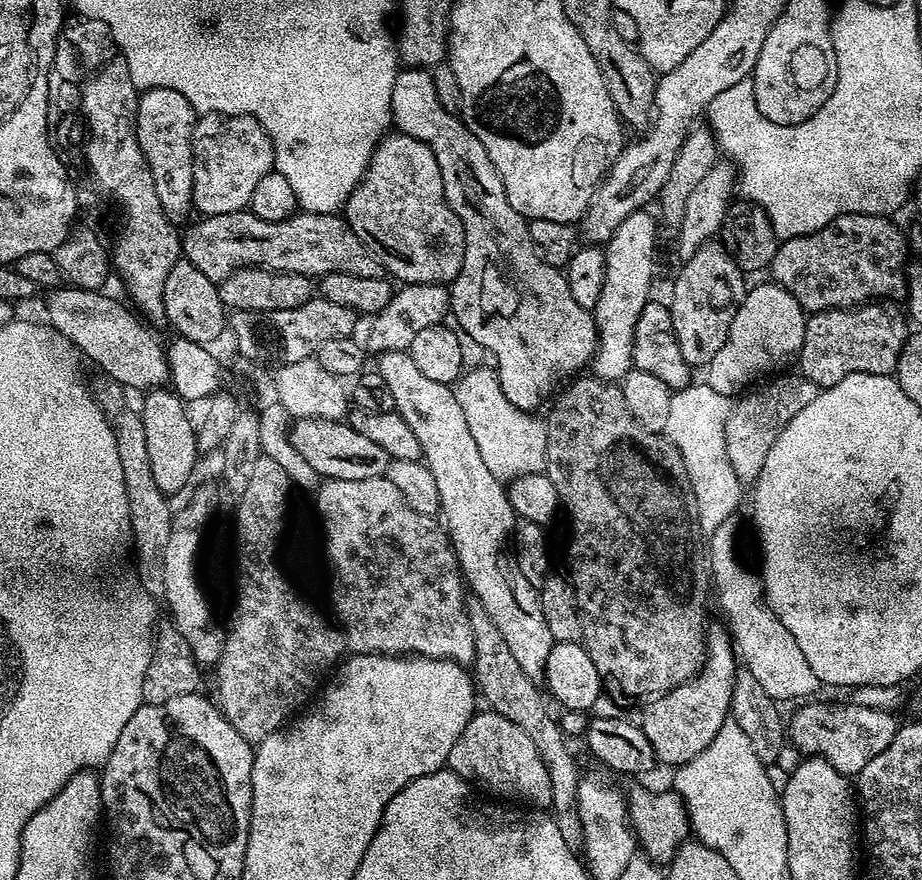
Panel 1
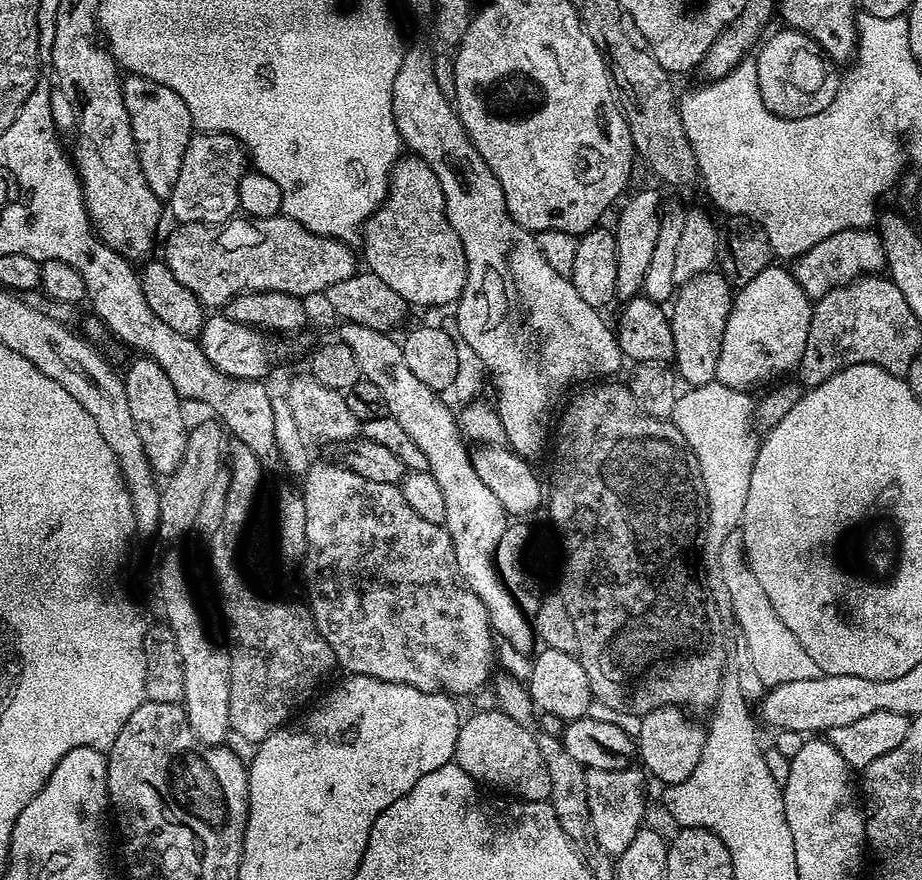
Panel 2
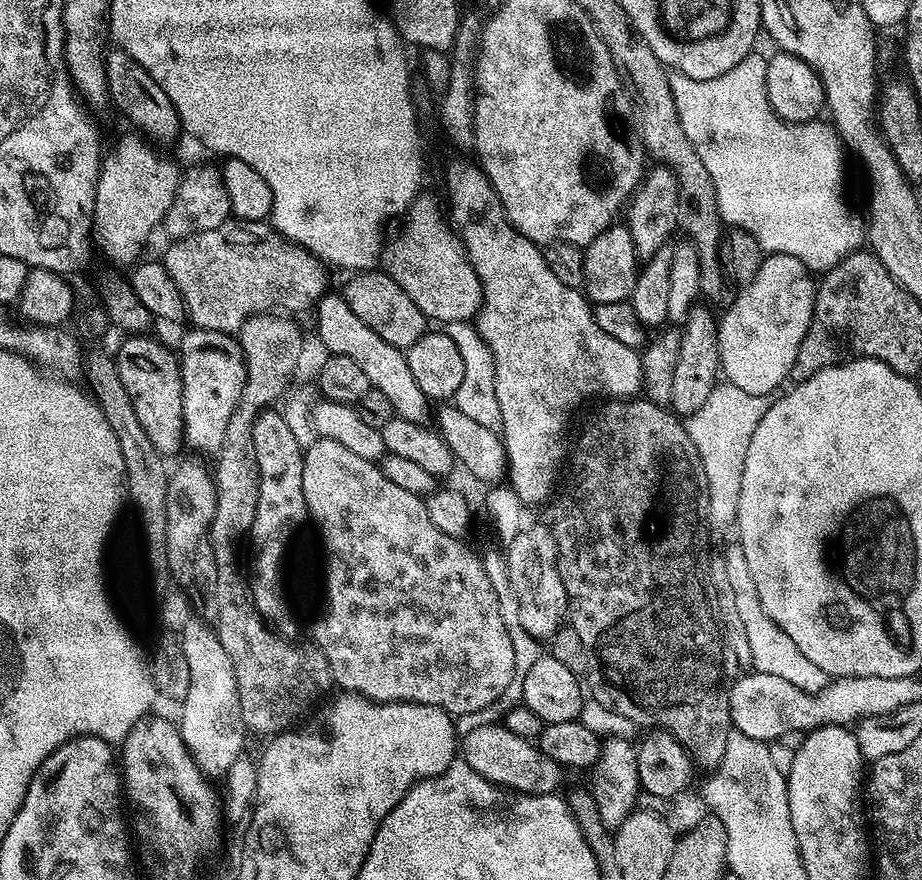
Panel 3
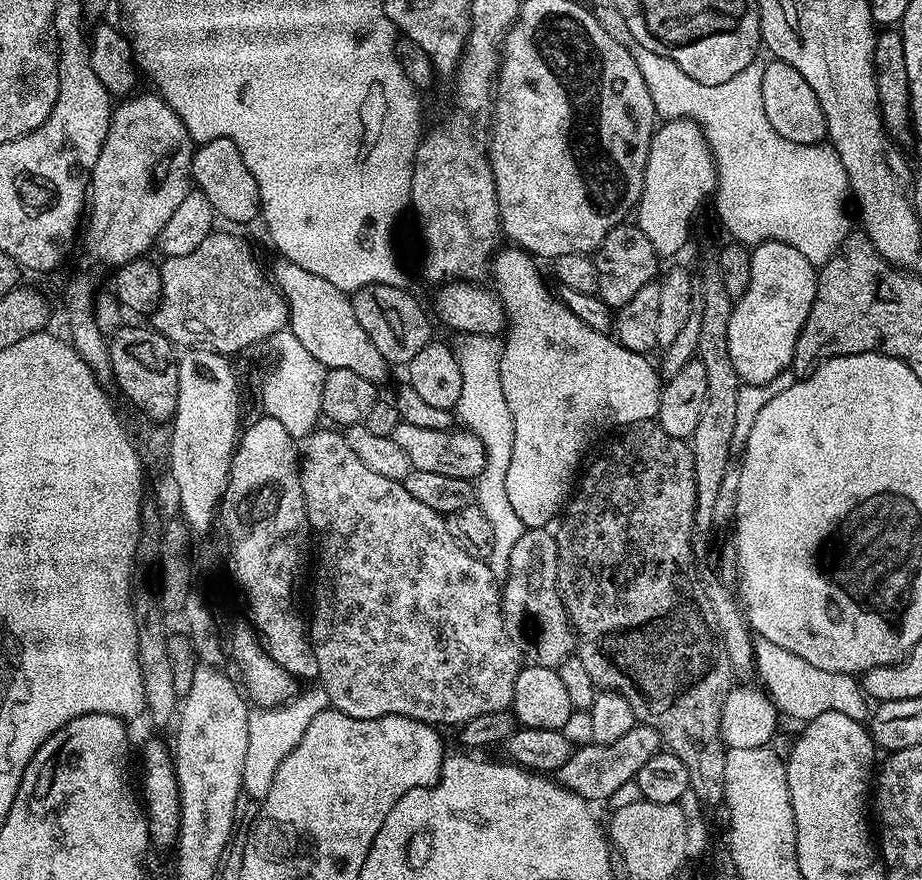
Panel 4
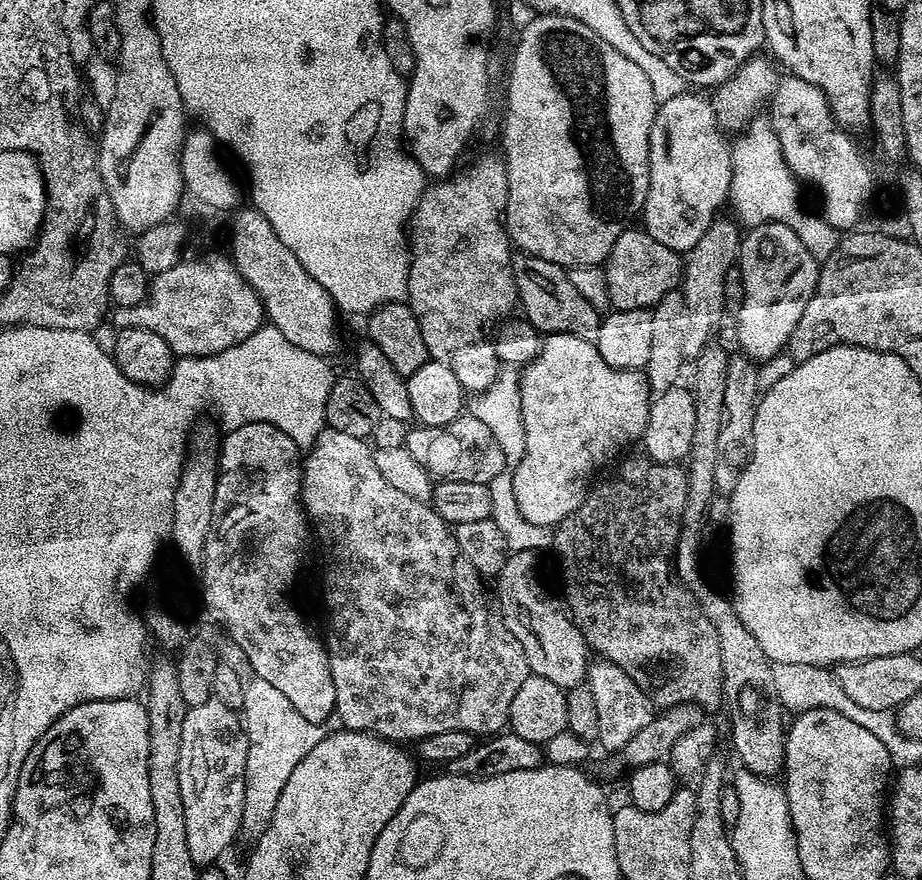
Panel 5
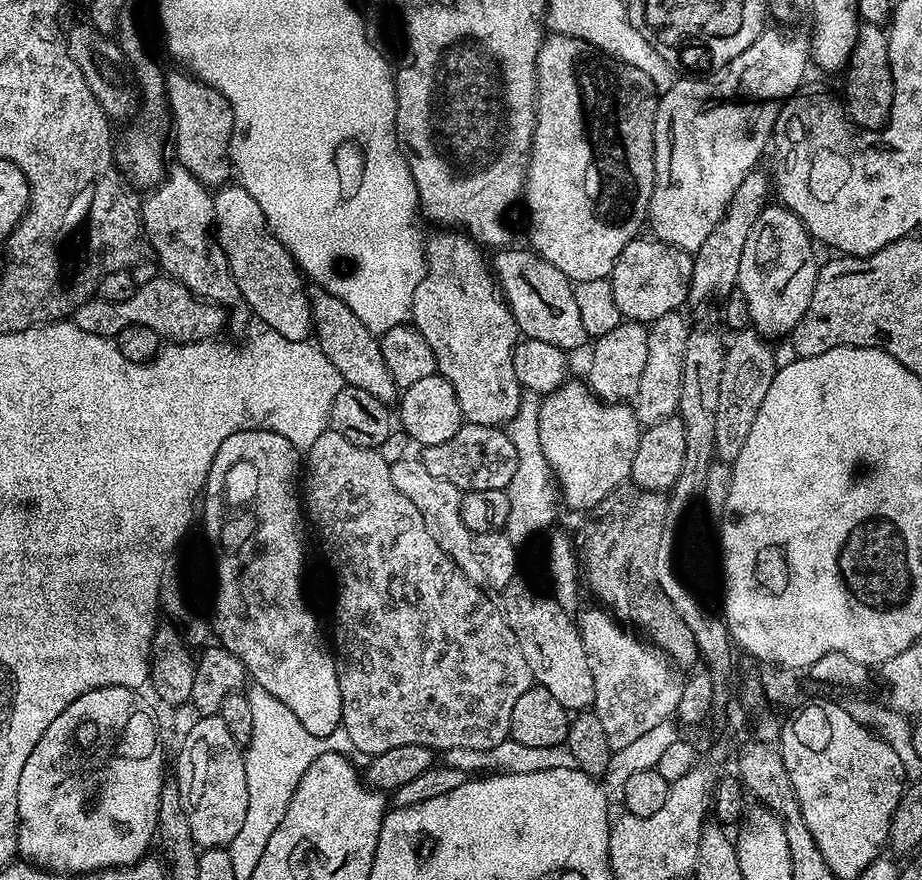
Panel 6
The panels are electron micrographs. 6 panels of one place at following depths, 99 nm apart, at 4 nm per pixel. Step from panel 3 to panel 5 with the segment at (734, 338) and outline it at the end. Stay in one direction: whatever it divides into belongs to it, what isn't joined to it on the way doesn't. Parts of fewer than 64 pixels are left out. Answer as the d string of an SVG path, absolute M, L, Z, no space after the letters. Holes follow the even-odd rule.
M771 220L743 233L738 267L744 279L744 300L736 316L739 351L765 362L787 349L790 334L794 334L794 326L798 326L798 318L802 318L802 310L816 289L820 264L790 226Z

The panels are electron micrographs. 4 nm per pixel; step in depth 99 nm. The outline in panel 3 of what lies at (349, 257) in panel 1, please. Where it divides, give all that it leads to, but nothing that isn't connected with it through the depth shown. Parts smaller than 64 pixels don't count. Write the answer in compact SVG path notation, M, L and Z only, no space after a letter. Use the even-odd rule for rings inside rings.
M233 219L214 230L171 241L167 246L162 255L163 266L182 294L187 319L192 319L191 323L198 328L236 334L248 316L277 310L297 314L303 308L311 309L329 291L329 269L325 264L262 220Z

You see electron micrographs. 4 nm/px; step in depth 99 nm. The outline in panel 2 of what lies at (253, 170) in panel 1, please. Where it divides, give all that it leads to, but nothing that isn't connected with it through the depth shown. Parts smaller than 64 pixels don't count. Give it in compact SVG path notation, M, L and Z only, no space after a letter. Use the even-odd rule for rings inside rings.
M200 132L193 135L182 158L182 170L170 197L176 224L223 224L237 215L238 188L246 171L246 149L229 132Z

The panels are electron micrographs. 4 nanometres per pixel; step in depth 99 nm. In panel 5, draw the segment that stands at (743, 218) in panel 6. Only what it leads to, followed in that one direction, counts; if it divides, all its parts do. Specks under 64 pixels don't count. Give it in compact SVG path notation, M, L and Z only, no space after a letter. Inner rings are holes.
M717 218L694 242L694 246L683 257L682 291L686 298L686 314L688 322L686 329L685 359L695 360L708 344L713 343L716 327L724 316L726 301L724 298L724 287L726 286L726 274L737 263L742 239L742 228L735 219Z

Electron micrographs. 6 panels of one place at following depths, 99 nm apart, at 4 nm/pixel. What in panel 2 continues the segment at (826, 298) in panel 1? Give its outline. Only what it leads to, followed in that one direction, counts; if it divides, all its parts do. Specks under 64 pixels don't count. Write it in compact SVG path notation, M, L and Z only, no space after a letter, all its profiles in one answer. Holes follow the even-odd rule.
M871 227L838 230L830 234L830 238L822 238L822 242L810 246L810 250L795 257L790 264L792 277L813 302L830 294L830 290L846 286L862 276L883 273L885 268L884 243L879 231Z

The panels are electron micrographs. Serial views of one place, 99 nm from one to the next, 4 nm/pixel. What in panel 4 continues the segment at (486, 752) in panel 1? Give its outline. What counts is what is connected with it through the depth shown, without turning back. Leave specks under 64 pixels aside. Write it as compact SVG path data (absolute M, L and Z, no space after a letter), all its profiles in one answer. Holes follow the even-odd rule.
M637 723L612 745L596 743L579 745L566 762L566 766L555 772L554 779L556 783L586 801L608 800L615 792L622 791L627 784L631 785L635 781L638 770L642 770L642 766L646 766L646 762L650 762L650 758L654 758L660 751L662 751L662 741L658 730Z

